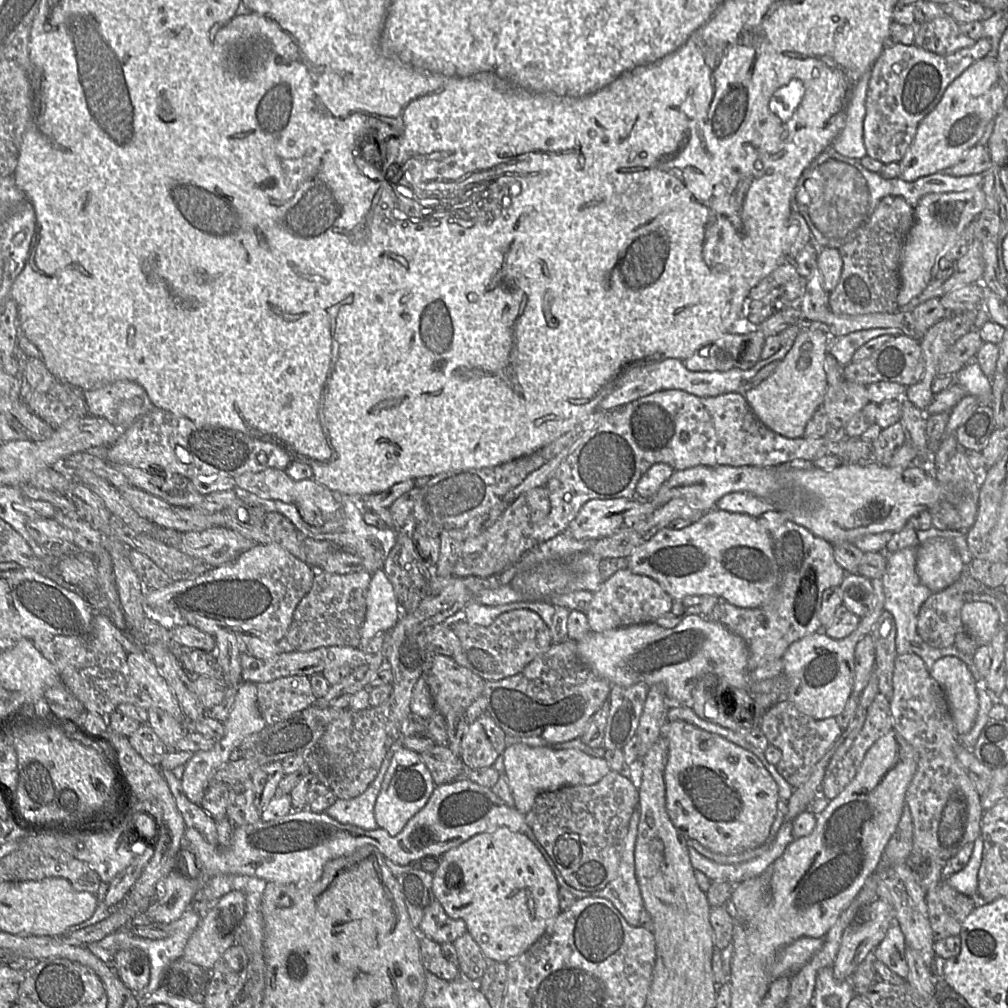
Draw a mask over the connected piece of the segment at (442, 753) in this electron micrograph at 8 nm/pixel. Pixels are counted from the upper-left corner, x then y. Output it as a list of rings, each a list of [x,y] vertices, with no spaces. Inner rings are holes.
[[[434,744],[420,754],[431,773],[435,785],[452,782],[464,777],[464,764],[447,746]]]

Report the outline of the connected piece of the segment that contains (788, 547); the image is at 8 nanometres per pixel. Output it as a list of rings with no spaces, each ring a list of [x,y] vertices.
[[[768,511],[757,518],[768,532],[779,569],[777,585],[766,602],[758,608],[740,608],[719,599],[711,613],[705,618],[727,628],[744,640],[749,650],[748,671],[751,673],[765,663],[782,658],[786,649],[795,641],[822,630],[819,620],[822,594],[824,590],[839,586],[846,576],[845,570],[837,564],[833,554],[833,544],[815,536],[807,528],[789,520],[780,511]]]

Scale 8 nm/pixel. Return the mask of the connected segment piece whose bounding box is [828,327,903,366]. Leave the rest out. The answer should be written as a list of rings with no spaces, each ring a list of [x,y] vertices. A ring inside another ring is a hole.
[[[870,328],[858,330],[846,335],[831,337],[828,352],[835,357],[842,366],[852,362],[853,355],[862,345],[869,340],[882,335],[901,335],[899,328]]]

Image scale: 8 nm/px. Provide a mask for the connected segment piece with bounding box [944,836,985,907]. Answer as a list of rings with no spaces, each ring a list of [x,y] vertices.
[[[978,836],[973,842],[973,851],[966,866],[962,870],[944,878],[950,886],[973,898],[975,907],[985,904],[981,901],[977,891],[978,872],[982,863],[983,848],[983,839]]]

